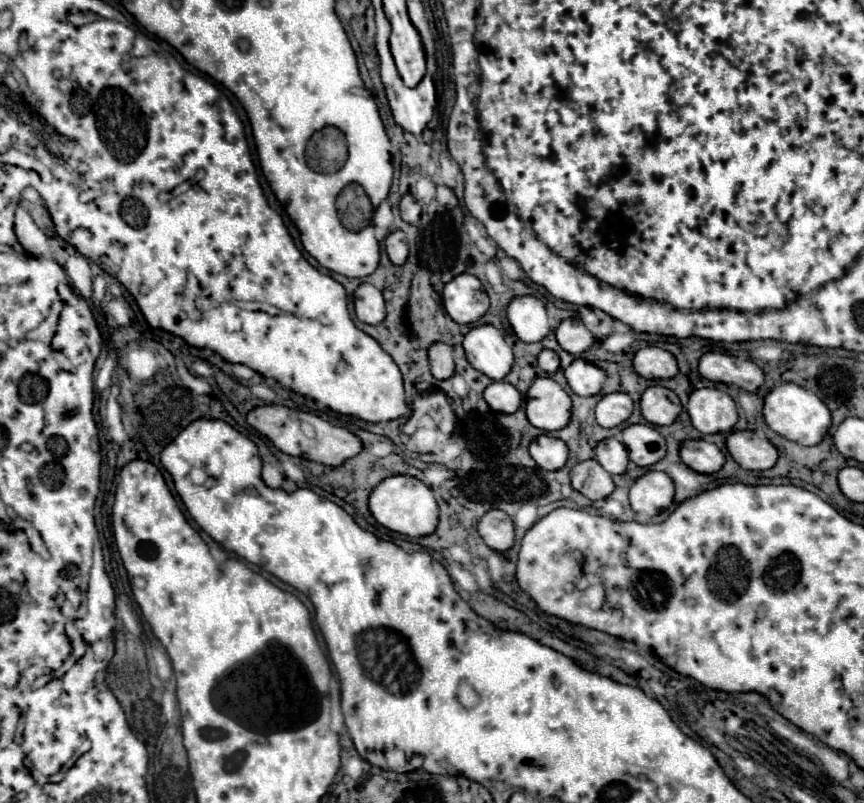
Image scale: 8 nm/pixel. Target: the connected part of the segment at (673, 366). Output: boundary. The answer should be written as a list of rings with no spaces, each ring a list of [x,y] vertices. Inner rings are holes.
[[[646,346],[634,354],[634,370],[642,378],[668,380],[678,374],[678,362],[670,352],[656,346]]]

